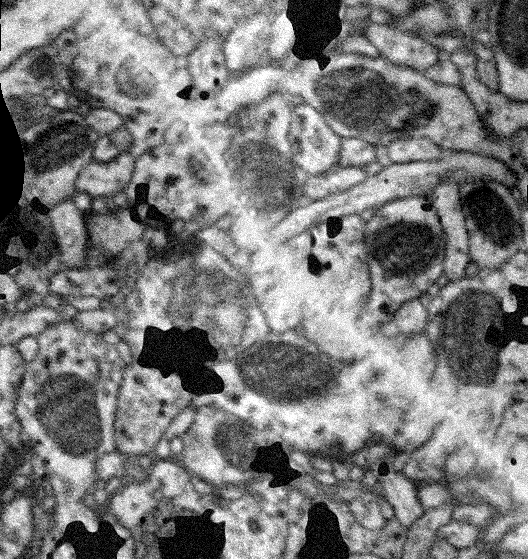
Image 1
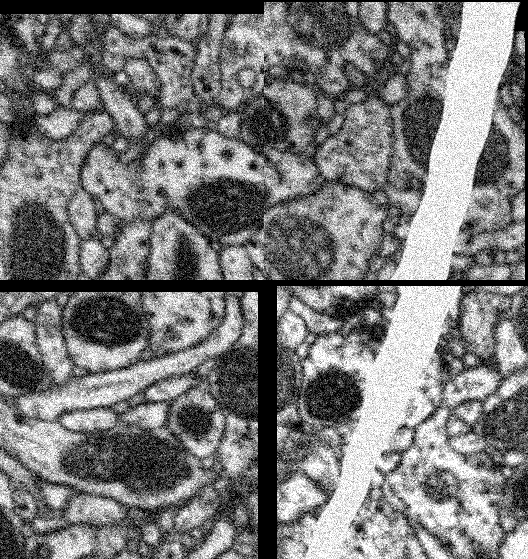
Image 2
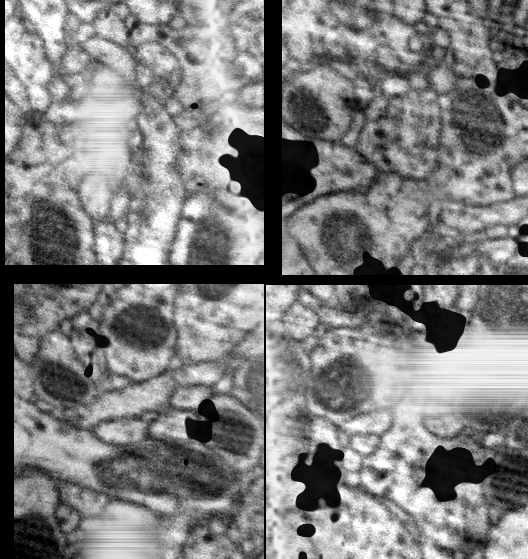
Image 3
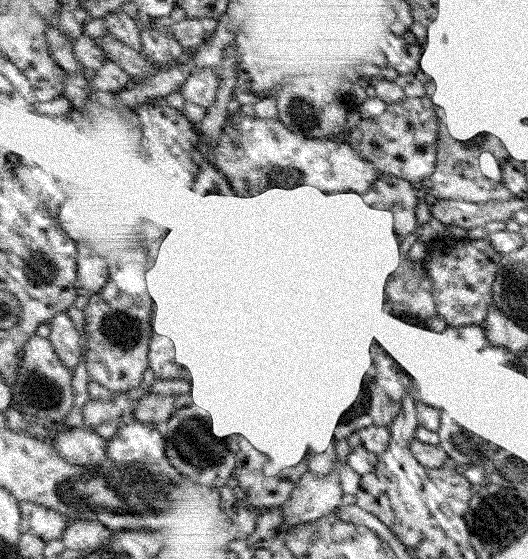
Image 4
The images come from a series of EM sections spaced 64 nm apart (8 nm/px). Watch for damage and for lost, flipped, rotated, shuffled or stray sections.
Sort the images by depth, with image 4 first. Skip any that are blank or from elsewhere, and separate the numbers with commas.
4, 3, 2, 1

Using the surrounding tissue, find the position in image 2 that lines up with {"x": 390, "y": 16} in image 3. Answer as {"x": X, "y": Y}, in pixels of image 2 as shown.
{"x": 353, "y": 29}

